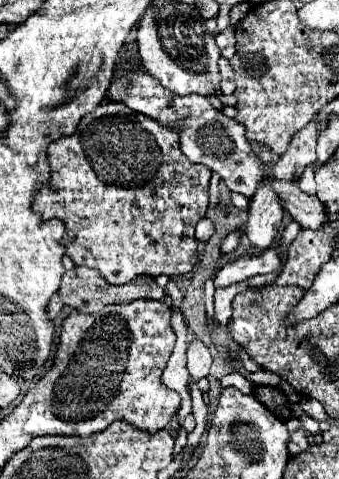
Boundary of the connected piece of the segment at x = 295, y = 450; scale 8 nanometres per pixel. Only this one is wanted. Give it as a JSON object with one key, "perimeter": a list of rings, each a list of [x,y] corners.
{"perimeter":[[[298,427],[294,433],[292,433],[292,437],[290,437],[290,443],[288,443],[288,449],[290,449],[290,453],[292,455],[298,455],[298,453],[302,453],[302,451],[306,451],[308,449],[308,439],[306,439],[306,431],[302,429],[302,427]]]}

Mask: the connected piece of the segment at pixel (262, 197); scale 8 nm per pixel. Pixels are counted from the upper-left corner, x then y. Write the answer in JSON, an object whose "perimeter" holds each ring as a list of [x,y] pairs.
{"perimeter":[[[264,181],[248,207],[248,221],[246,221],[246,237],[250,245],[258,251],[264,251],[272,245],[280,231],[282,221],[282,205],[272,189],[270,181]]]}

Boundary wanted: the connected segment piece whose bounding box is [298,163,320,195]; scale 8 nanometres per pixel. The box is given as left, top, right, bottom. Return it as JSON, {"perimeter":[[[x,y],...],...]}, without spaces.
{"perimeter":[[[314,163],[312,167],[306,167],[300,177],[300,181],[298,181],[298,187],[300,187],[304,193],[308,193],[308,195],[316,194],[316,181],[314,173],[316,173],[316,169],[318,169],[318,167],[320,167],[320,163]]]}

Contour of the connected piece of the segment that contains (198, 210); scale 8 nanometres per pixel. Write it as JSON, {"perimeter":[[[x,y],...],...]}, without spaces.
{"perimeter":[[[102,103],[100,107],[96,107],[96,111],[90,111],[76,127],[76,133],[70,137],[62,137],[58,141],[54,141],[48,147],[48,157],[50,157],[50,165],[52,165],[52,179],[46,187],[42,187],[34,199],[34,211],[40,213],[46,219],[60,219],[66,225],[66,235],[62,239],[62,245],[66,247],[66,255],[76,263],[76,265],[84,265],[84,267],[94,267],[100,271],[100,275],[112,283],[112,285],[126,285],[132,283],[136,277],[140,275],[148,275],[148,277],[158,277],[158,275],[168,275],[168,277],[178,277],[184,273],[190,273],[198,261],[198,251],[196,251],[196,239],[194,239],[194,229],[196,223],[206,215],[208,209],[208,183],[210,183],[210,175],[206,167],[202,165],[194,165],[188,163],[188,159],[184,159],[184,153],[180,151],[180,123],[178,127],[164,127],[158,121],[134,113],[132,109],[128,109],[126,105],[114,105],[114,103]]]}

